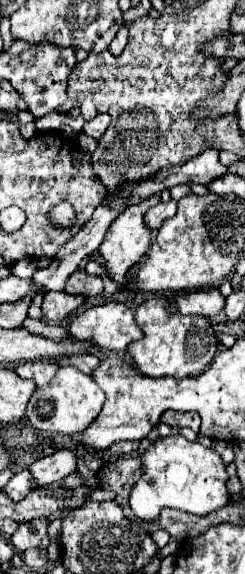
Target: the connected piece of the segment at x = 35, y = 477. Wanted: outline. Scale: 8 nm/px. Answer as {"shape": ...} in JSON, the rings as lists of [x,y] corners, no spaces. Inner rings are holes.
{"shape":[[[57,451],[29,465],[31,487],[45,487],[55,481],[63,481],[67,475],[75,473],[77,457],[71,451]]]}

